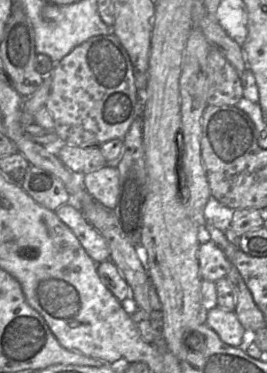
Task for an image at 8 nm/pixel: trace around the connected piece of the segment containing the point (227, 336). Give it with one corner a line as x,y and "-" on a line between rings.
216,306
205,313
205,323
226,344
239,347
245,332
234,311

